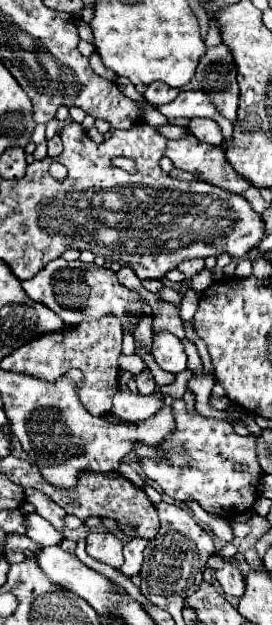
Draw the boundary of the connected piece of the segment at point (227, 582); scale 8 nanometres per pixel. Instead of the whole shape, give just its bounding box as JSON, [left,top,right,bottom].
[216,563,244,597]

